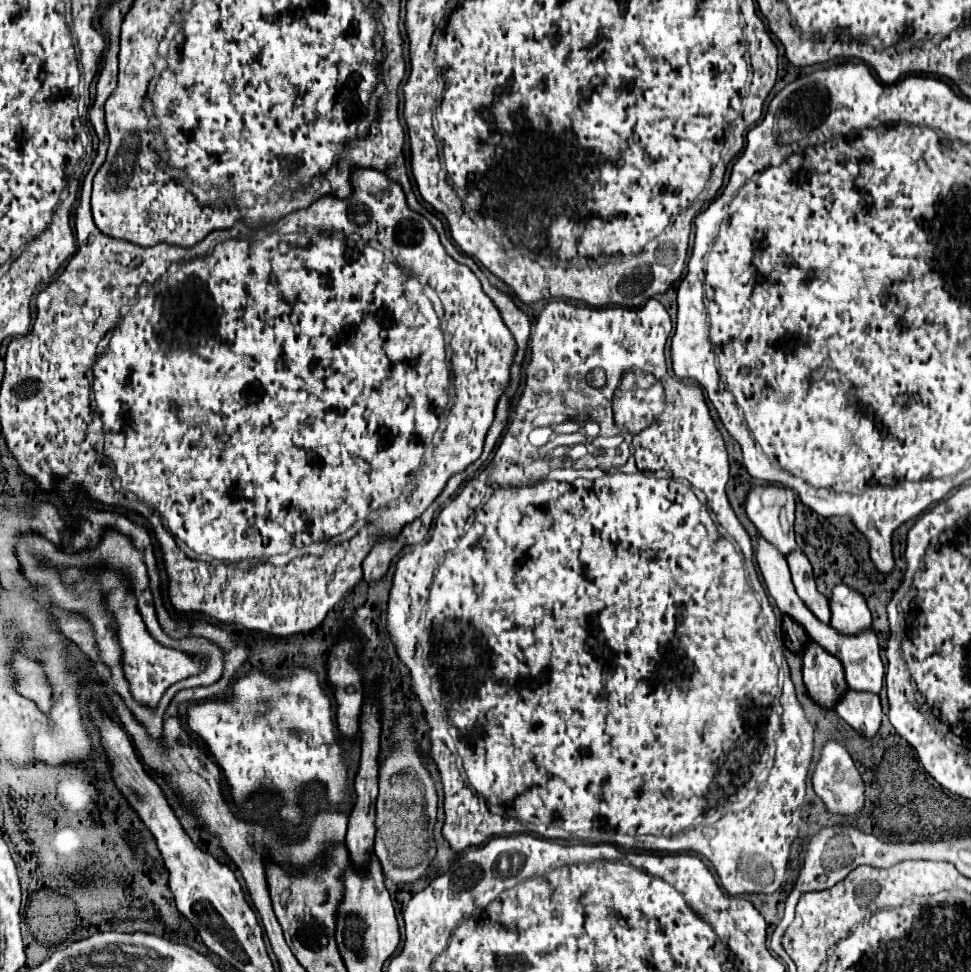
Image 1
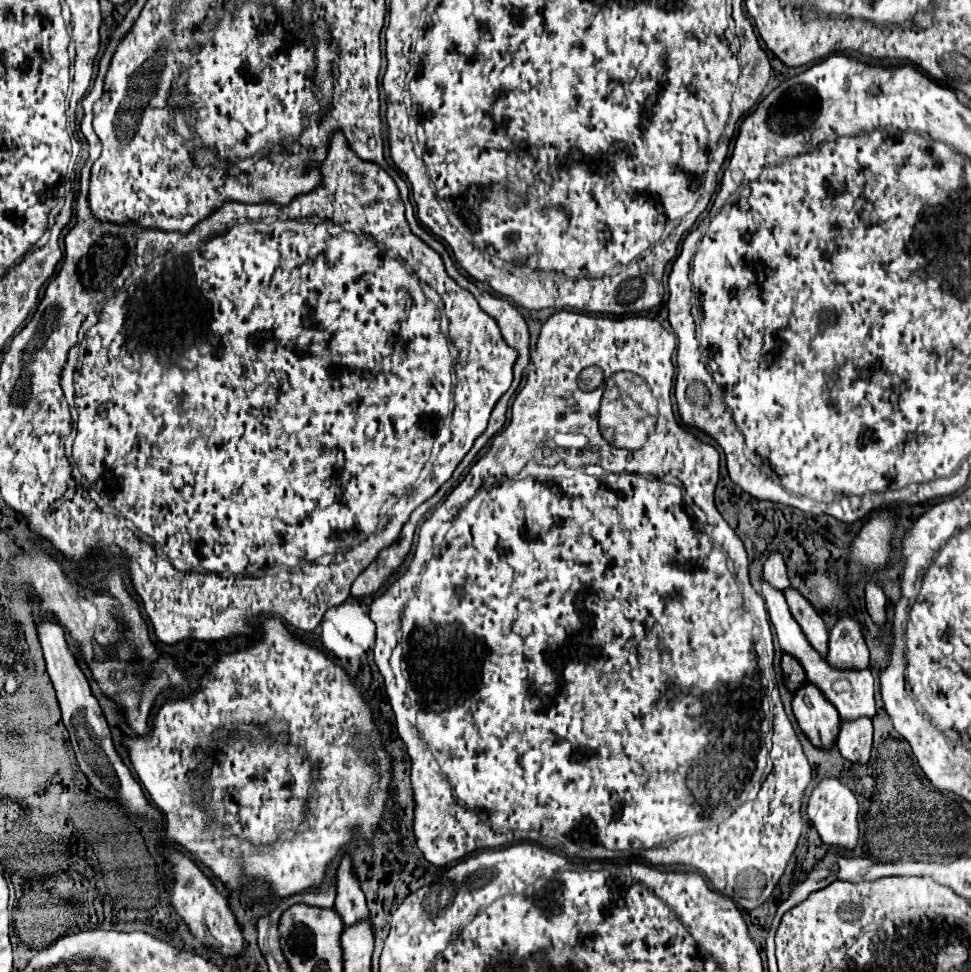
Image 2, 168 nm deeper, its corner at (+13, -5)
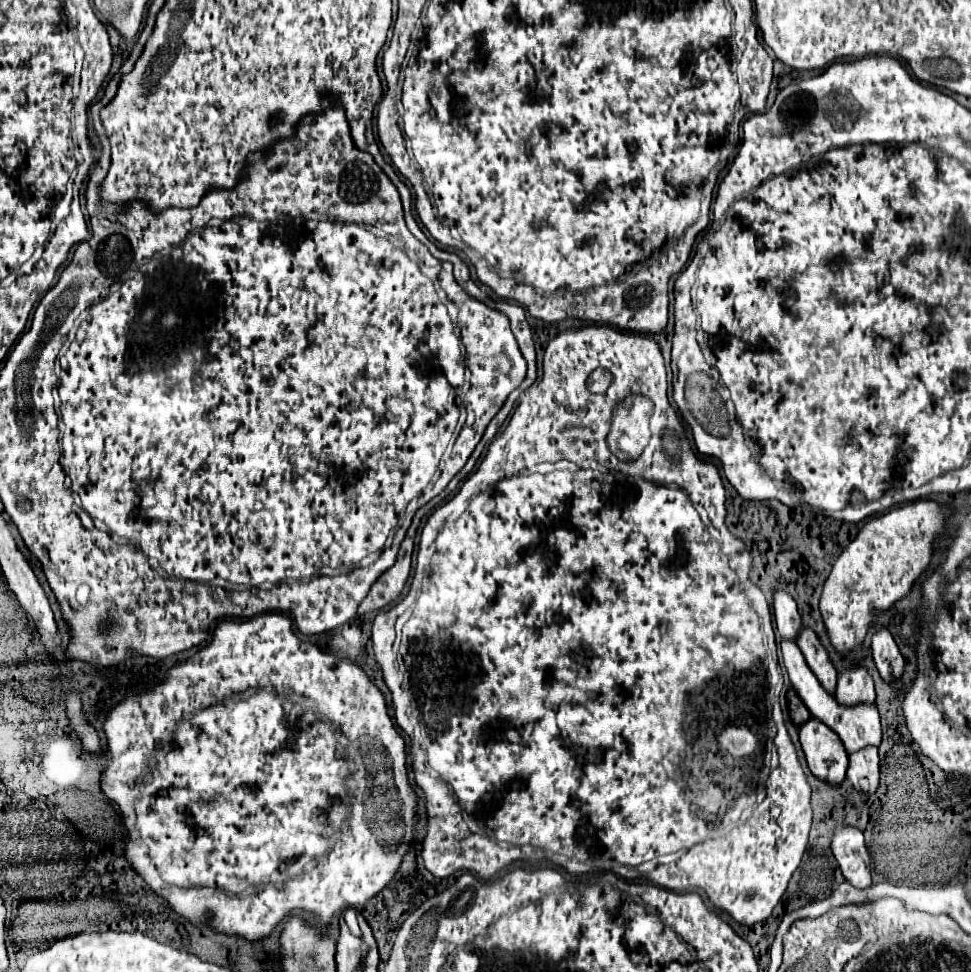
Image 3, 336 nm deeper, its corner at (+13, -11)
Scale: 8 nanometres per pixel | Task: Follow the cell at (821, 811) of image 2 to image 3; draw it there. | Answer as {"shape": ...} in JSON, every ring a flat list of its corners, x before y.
{"shape":[[837,827,831,841,833,855,843,871,843,877,857,889,873,885,871,859,863,841,863,833,855,827]]}

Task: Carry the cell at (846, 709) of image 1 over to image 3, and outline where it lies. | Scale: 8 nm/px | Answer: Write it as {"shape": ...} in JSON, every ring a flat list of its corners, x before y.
{"shape":[[865,747,865,749,849,755,847,779,851,781,855,791,873,795,879,787,879,777,881,777,881,771,879,771,877,749]]}

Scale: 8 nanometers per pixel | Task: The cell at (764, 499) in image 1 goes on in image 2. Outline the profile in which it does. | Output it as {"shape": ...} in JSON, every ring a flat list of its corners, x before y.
{"shape":[[771,551,763,563,763,577,777,589,787,589,789,577,787,577,787,567,785,567,785,559,779,551]]}

